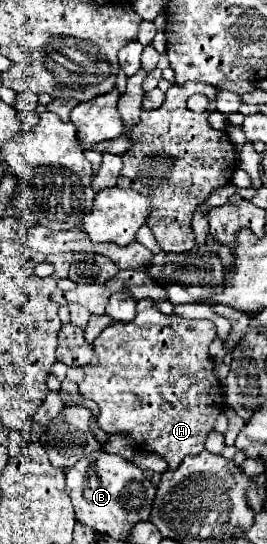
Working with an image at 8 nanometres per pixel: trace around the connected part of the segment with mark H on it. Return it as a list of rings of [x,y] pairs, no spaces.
[[[152,301],[136,303],[136,317],[128,325],[112,323],[94,339],[94,357],[84,367],[84,379],[78,383],[78,393],[84,399],[92,399],[100,407],[98,425],[102,431],[114,435],[124,433],[136,441],[138,449],[154,451],[166,459],[168,469],[178,469],[186,455],[198,455],[204,451],[204,441],[214,429],[216,417],[224,411],[224,397],[220,381],[212,373],[210,345],[210,321],[182,321],[176,327],[176,319],[164,317],[158,321],[160,311]]]

